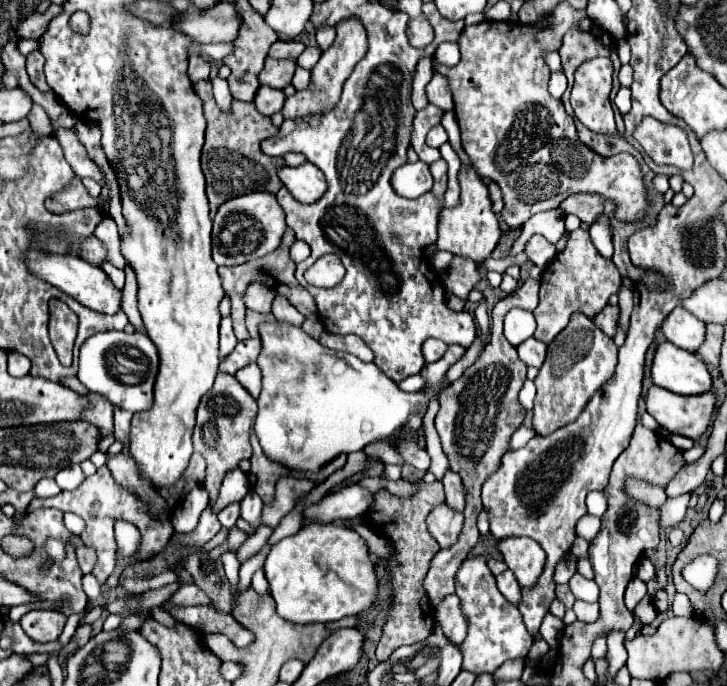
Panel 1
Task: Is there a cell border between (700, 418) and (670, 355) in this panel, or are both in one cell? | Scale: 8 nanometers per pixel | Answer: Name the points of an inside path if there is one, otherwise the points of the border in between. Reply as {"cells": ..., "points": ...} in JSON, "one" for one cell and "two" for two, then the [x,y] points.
{"cells":"two","points":[[654,385],[660,386],[661,388],[666,388],[671,392],[675,392],[675,394],[682,395],[698,396],[706,394],[707,392],[711,391]]}

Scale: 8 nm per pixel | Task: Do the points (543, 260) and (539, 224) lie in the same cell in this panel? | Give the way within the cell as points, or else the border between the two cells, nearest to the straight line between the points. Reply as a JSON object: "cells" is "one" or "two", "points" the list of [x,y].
{"cells":"two","points":[[524,252],[524,243],[527,243],[529,238],[535,234],[543,235],[549,242],[555,245]]}

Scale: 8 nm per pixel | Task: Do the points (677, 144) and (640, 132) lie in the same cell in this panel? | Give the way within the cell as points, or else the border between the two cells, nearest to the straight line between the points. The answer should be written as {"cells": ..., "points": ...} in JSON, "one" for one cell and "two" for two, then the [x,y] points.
{"cells":"one","points":[[669,140]]}

